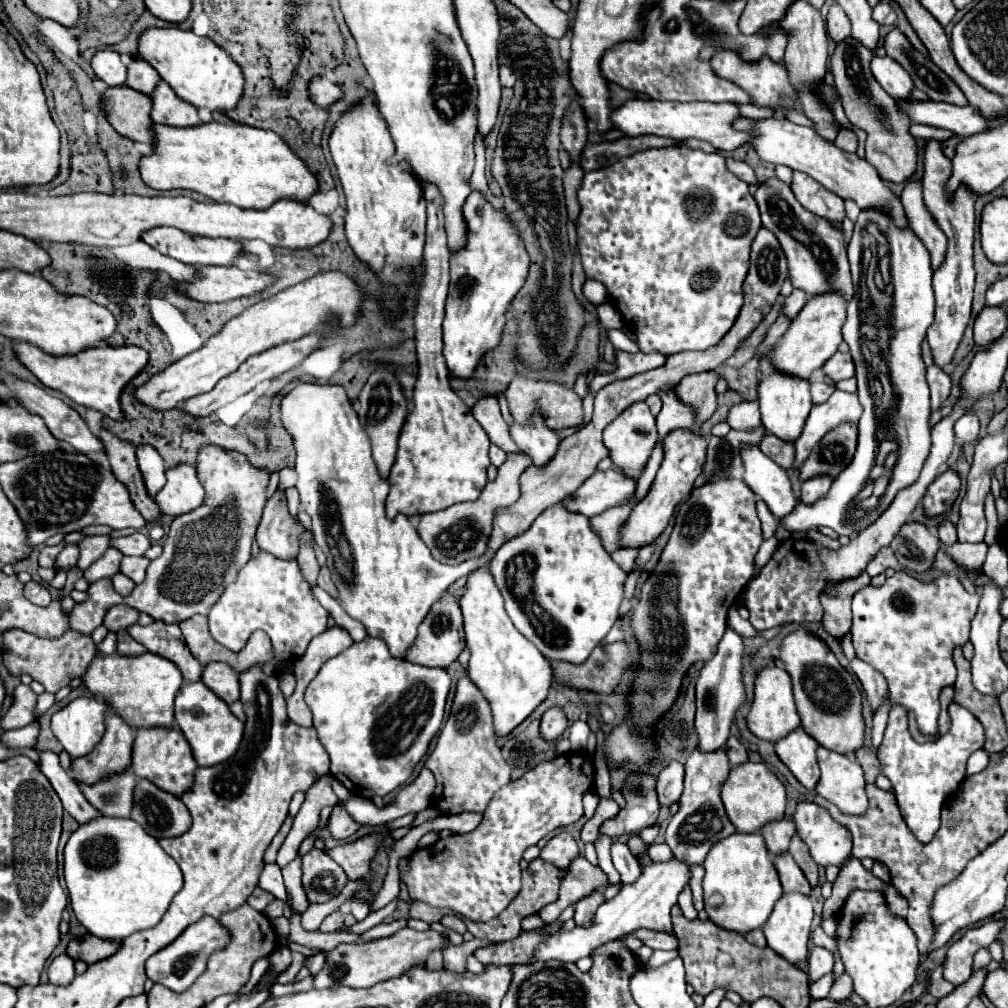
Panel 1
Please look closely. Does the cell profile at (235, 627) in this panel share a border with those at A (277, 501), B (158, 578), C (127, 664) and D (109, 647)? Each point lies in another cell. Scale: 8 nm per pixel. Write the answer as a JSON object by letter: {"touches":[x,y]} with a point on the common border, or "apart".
{"A":{"touches":[277,556]},"B":{"touches":[228,586]},"C":"apart","D":"apart"}

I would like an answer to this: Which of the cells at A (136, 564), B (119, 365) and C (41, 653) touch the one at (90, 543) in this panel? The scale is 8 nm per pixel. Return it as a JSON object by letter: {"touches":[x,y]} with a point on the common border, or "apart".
{"A":"apart","B":"apart","C":"apart"}

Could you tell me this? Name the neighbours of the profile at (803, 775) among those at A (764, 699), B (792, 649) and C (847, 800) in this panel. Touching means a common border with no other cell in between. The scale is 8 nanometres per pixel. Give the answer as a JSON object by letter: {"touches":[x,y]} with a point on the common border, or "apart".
{"A":{"touches":[788,735]},"B":{"touches":[810,735]},"C":{"touches":[818,768]}}

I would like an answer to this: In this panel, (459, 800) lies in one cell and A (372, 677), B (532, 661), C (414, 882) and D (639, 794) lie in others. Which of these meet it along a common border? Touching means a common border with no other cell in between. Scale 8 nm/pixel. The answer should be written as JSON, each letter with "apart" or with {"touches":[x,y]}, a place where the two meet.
{"A":{"touches":[439,731]},"B":{"touches":[487,701]},"C":{"touches":[494,794]},"D":"apart"}

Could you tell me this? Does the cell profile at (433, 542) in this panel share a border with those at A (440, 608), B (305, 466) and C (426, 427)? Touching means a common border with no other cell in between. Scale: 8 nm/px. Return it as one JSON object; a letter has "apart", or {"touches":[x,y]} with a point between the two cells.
{"A":"apart","B":{"touches":[430,549]},"C":{"touches":[453,504]}}

